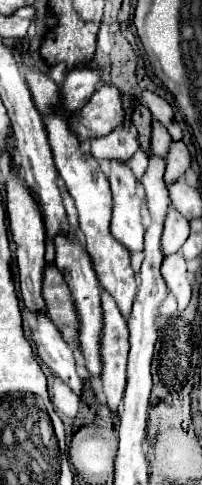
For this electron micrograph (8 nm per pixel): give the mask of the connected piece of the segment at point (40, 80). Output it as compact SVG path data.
M26 67L26 81L28 81L32 97L36 101L36 107L42 113L44 125L48 129L48 139L50 139L50 145L52 145L56 169L58 169L60 177L64 179L66 189L76 203L80 231L84 233L84 247L86 247L86 253L92 259L98 283L106 293L110 293L114 297L120 313L124 317L130 317L132 303L134 303L134 297L136 297L136 275L134 275L134 269L130 265L130 251L124 249L110 235L110 229L108 229L112 214L112 193L110 185L108 185L108 179L102 173L98 161L80 151L78 139L68 129L68 115L64 115L62 111L56 111L56 113L52 111L52 107L58 105L58 95L60 95L58 85L52 79L48 79L46 75L42 75L42 73L38 73L36 69L30 69L30 67Z

